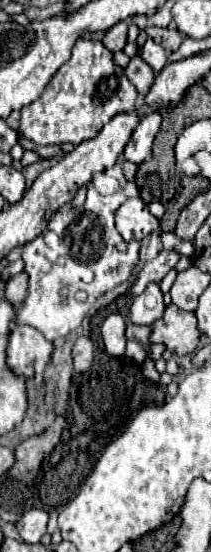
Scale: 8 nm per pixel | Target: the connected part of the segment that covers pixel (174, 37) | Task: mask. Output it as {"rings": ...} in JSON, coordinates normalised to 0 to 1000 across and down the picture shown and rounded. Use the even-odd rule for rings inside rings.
{"rings":[[[801,49],[801,53],[782,56],[773,71],[763,71],[763,82],[782,85],[782,92],[829,92],[829,89],[848,89],[858,74],[867,74],[867,63],[858,63],[839,53]]]}

